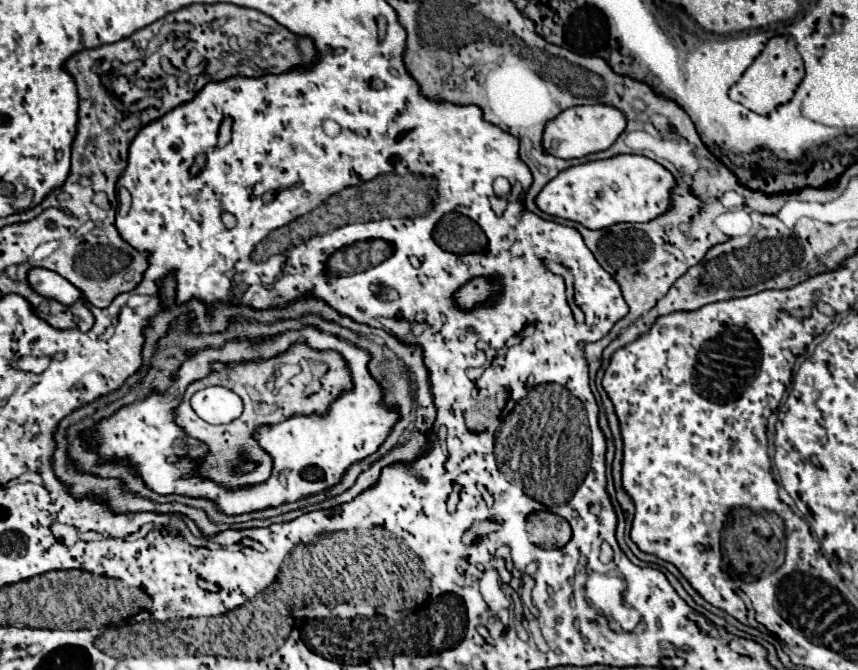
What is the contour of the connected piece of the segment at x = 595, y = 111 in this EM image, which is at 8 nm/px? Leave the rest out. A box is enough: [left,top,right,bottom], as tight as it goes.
[543,104,625,160]

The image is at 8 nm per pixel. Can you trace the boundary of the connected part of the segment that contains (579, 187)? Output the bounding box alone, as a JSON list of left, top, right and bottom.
[535,154,673,230]

